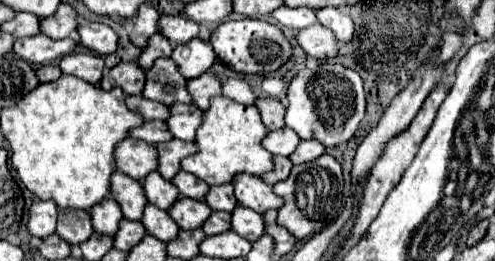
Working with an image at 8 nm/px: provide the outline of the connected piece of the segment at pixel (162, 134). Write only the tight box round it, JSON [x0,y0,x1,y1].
[131,121,171,145]

